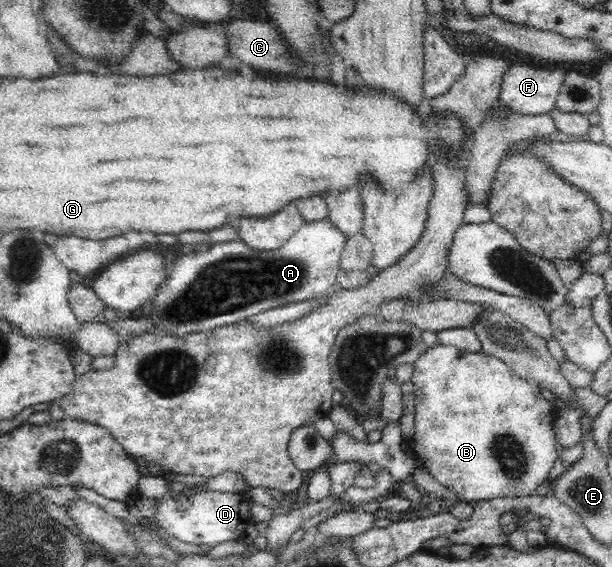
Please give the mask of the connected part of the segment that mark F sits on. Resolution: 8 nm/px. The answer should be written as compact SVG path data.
M510 66L503 76L499 90L499 104L524 116L550 113L555 108L565 73L559 66Z

